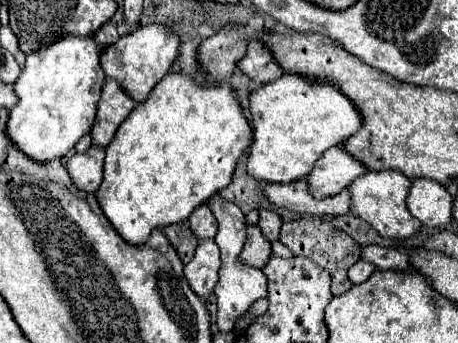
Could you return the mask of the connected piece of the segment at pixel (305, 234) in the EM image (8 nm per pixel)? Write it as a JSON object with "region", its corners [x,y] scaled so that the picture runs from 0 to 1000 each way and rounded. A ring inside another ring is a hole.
{"region":[[[657,636],[657,641],[622,647],[614,659],[609,700],[622,711],[622,694],[627,694],[627,723],[635,723],[635,735],[644,746],[666,746],[723,793],[723,857],[727,863],[745,863],[749,851],[758,851],[771,834],[766,816],[758,810],[758,787],[788,752],[788,717],[762,682],[723,659],[714,641]]]}

